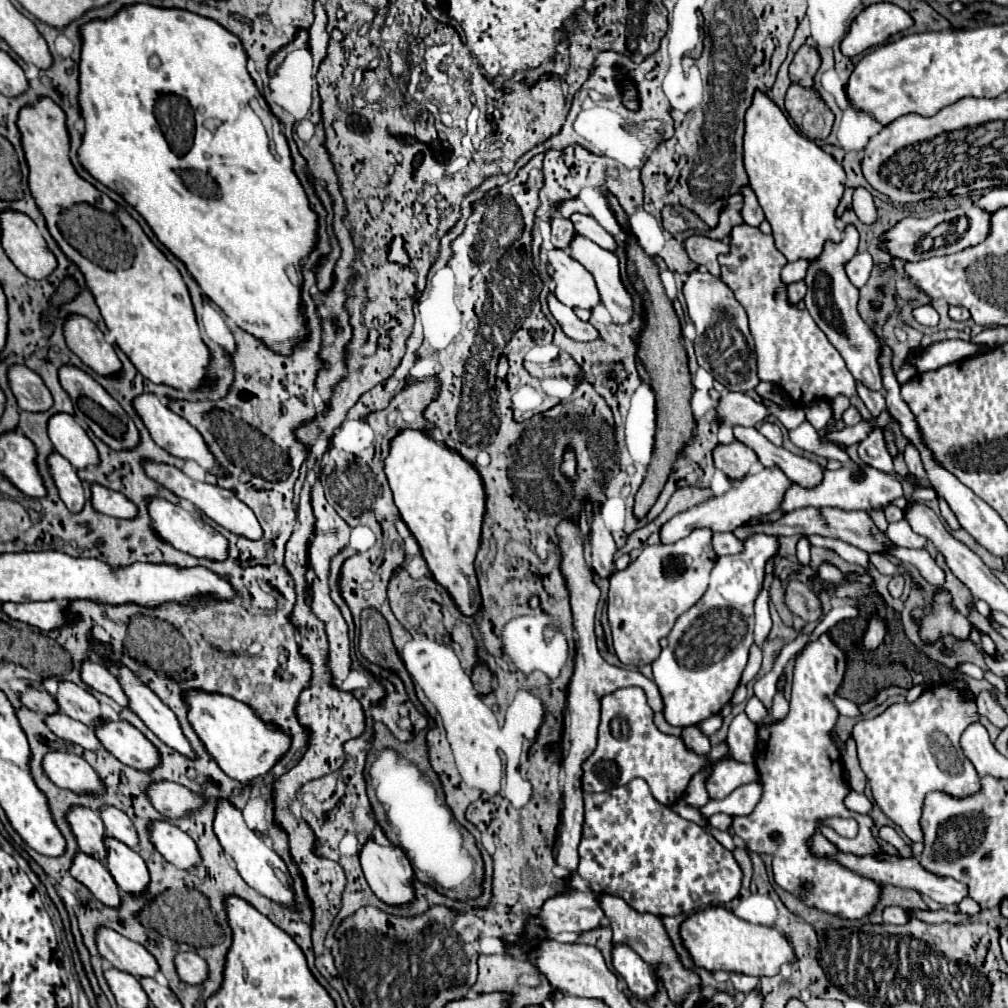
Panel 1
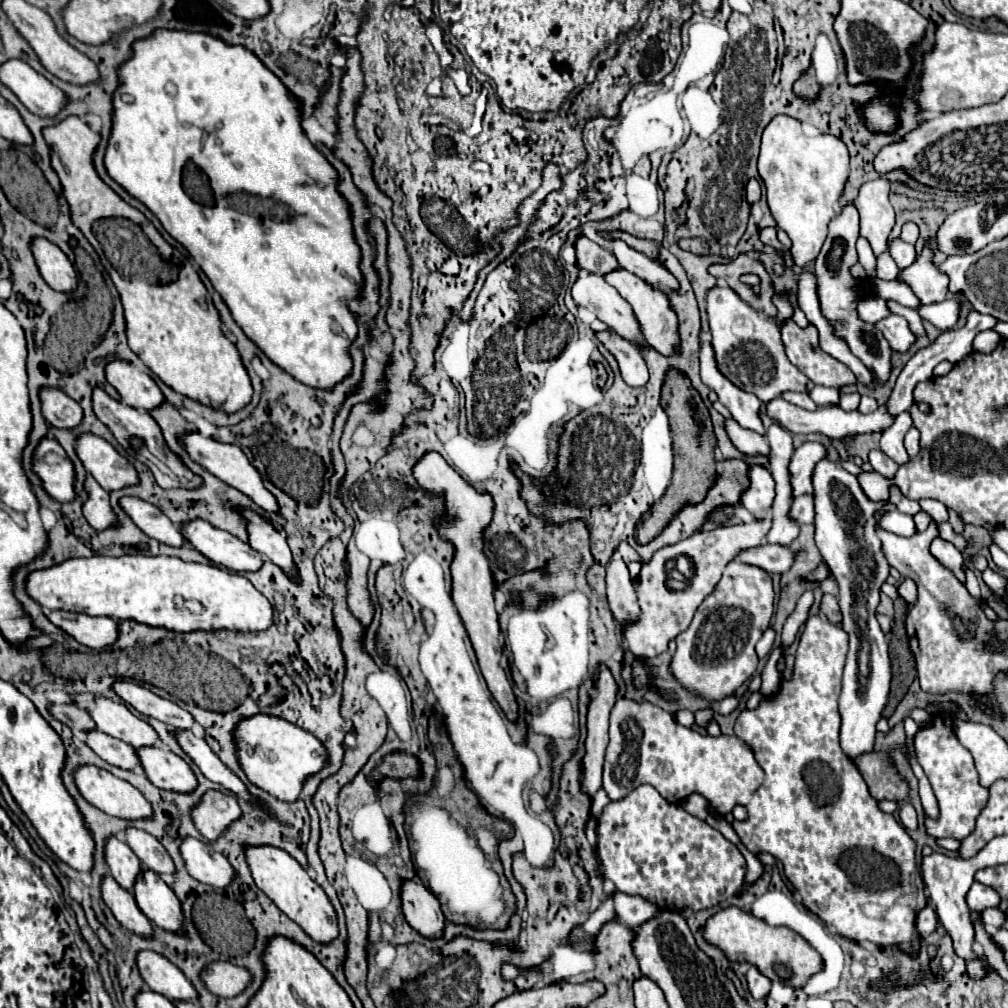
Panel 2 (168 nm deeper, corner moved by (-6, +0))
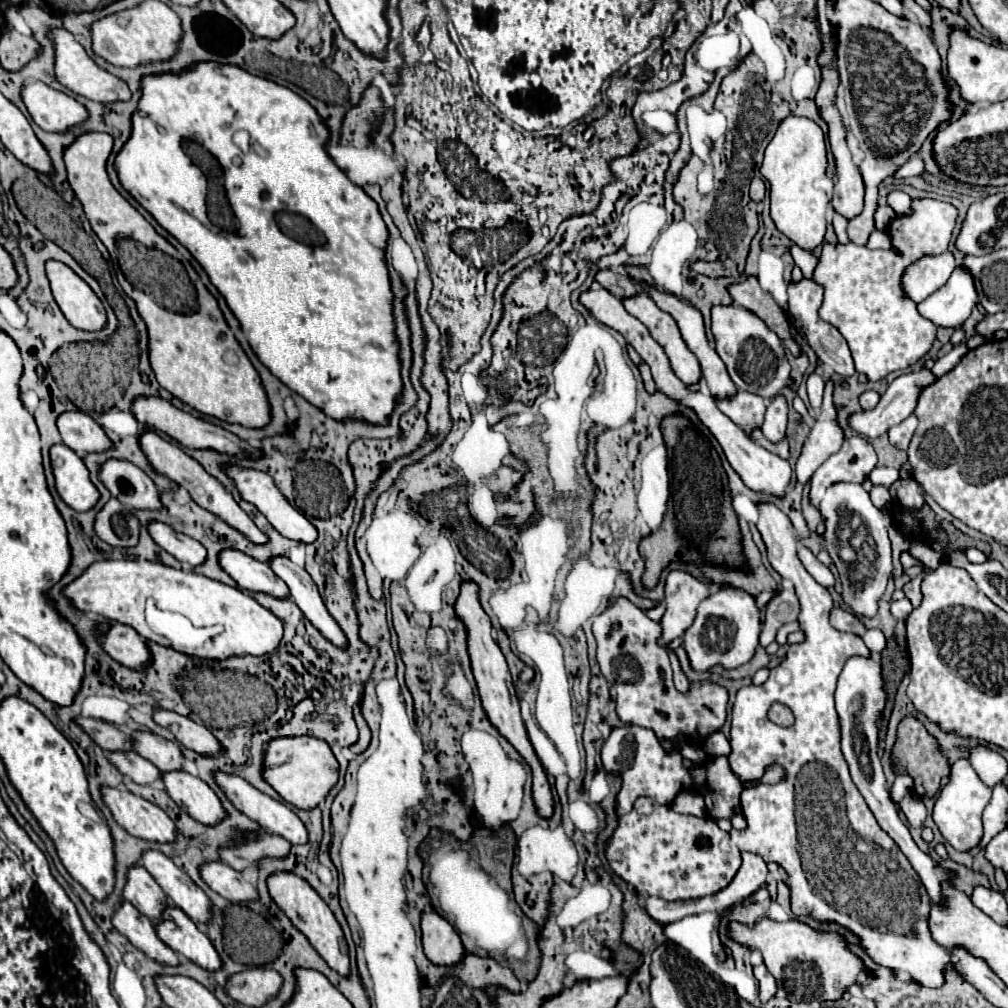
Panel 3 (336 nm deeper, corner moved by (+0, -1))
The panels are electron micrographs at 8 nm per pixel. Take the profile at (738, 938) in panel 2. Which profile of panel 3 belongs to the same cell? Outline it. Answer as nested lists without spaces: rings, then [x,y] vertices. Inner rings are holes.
[[[762,919],[754,927],[732,923],[730,935],[742,945],[748,945],[750,949],[758,949],[762,953],[768,971],[778,981],[778,989],[794,1003],[838,1001],[848,991],[848,987],[858,983],[860,973],[872,975],[864,961],[848,949],[846,939],[840,933],[816,931],[798,919],[786,923]]]

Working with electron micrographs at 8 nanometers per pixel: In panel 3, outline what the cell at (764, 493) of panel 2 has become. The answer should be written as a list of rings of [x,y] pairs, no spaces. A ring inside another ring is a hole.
[[[770,499],[758,505],[758,513],[760,513],[758,529],[768,547],[770,565],[784,579],[790,579],[796,587],[796,595],[802,605],[798,621],[800,621],[802,631],[806,633],[806,641],[788,647],[786,659],[770,671],[770,677],[764,685],[746,685],[736,695],[734,709],[732,709],[732,739],[730,739],[732,753],[728,755],[728,763],[730,763],[732,773],[742,781],[740,807],[742,807],[742,815],[748,821],[748,827],[744,831],[730,831],[730,837],[734,839],[740,851],[756,853],[766,863],[776,861],[780,867],[786,869],[790,877],[788,887],[792,893],[794,915],[798,917],[812,915],[818,921],[838,923],[860,937],[862,947],[868,951],[868,955],[878,965],[904,971],[916,983],[924,987],[942,987],[946,981],[946,971],[954,969],[956,963],[950,959],[950,953],[944,947],[940,947],[930,935],[928,915],[930,915],[932,901],[918,873],[912,869],[912,865],[908,863],[904,853],[898,849],[898,845],[890,839],[890,835],[882,831],[872,811],[868,809],[866,801],[860,797],[856,785],[852,783],[846,759],[842,757],[842,751],[840,751],[840,725],[838,725],[838,715],[834,709],[836,681],[842,671],[842,665],[850,657],[856,657],[856,655],[868,657],[870,651],[858,635],[842,633],[830,625],[832,597],[826,587],[814,581],[814,577],[804,569],[802,561],[798,559],[798,553],[796,553],[798,537],[796,537],[796,531],[790,519]],[[772,703],[784,703],[792,709],[796,717],[794,727],[788,727],[788,729],[780,727],[766,717]],[[772,763],[780,763],[786,769],[788,779],[778,785],[764,785],[760,777],[764,775],[764,769]],[[798,809],[802,815],[802,859],[798,851],[798,813],[796,813]]]

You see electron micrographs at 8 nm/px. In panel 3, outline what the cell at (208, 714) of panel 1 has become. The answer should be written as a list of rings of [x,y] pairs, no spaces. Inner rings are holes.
[[[316,737],[274,739],[266,747],[266,781],[298,809],[314,809],[324,803],[328,791],[338,783],[338,765],[330,745]]]

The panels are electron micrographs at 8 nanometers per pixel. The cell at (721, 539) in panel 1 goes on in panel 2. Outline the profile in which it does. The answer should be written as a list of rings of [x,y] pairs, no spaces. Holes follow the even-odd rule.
[[[762,544],[756,548],[748,548],[738,556],[746,564],[754,564],[764,568],[770,574],[784,574],[794,560],[794,552],[790,548],[778,544]]]

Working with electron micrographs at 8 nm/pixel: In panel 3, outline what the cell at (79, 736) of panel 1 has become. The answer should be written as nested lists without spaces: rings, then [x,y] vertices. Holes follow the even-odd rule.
[[[110,753],[110,761],[118,767],[118,771],[130,779],[134,779],[140,785],[152,785],[156,781],[162,781],[162,771],[150,763],[148,759],[140,757],[138,753]]]

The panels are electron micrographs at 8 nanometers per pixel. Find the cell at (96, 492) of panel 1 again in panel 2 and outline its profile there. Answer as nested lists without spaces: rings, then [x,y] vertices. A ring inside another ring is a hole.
[[[122,496],[118,504],[132,518],[132,522],[150,538],[170,546],[184,546],[184,538],[178,526],[172,524],[156,506],[134,496]]]

